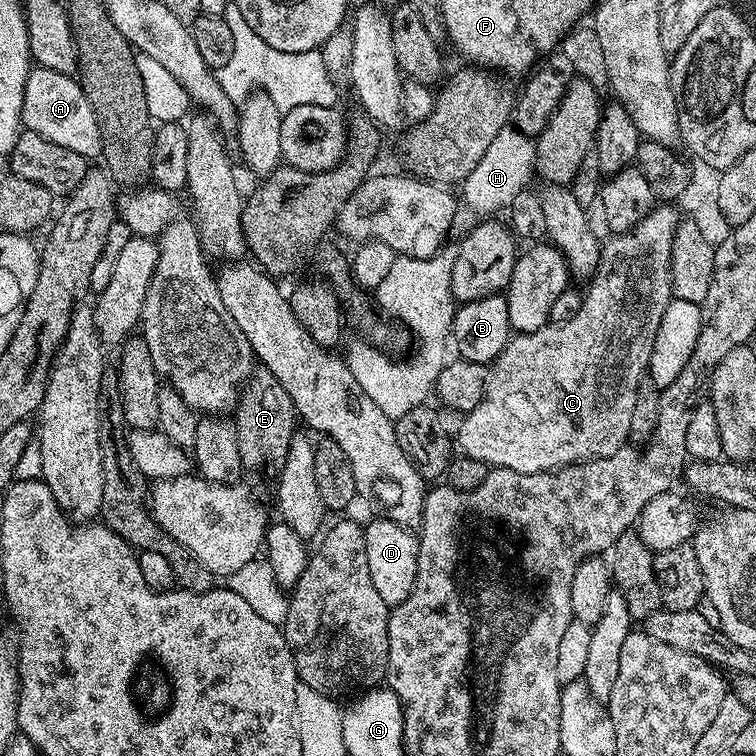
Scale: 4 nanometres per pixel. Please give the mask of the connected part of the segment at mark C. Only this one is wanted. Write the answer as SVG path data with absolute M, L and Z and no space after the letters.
M657 206L638 226L628 232L618 232L611 237L612 241L605 243L600 251L600 261L596 267L596 275L591 277L584 292L582 310L578 310L570 322L554 324L549 322L545 328L533 332L522 332L513 335L501 350L498 357L490 364L484 382L484 397L461 420L460 429L454 432L454 448L461 456L478 458L478 462L492 468L518 470L518 474L538 474L539 472L554 472L557 468L565 468L568 464L578 464L581 460L597 460L603 456L614 454L618 449L629 443L630 422L633 417L635 398L638 395L639 383L646 377L650 354L654 350L654 338L658 338L658 326L662 326L662 314L666 314L666 306L670 306L674 295L671 284L671 247L674 246L676 227L682 219L681 213L675 212L672 206Z

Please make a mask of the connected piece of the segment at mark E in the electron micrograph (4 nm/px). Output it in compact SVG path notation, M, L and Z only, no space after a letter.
M267 370L253 375L250 383L243 389L234 412L236 437L238 438L238 454L241 469L260 472L271 464L283 465L288 447L293 436L297 435L298 417L296 407L292 404L290 394L276 383Z

